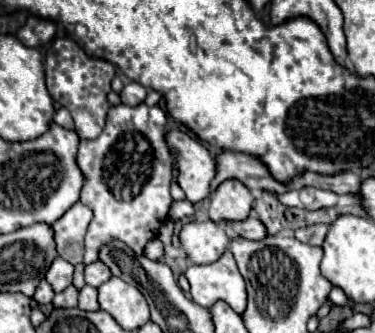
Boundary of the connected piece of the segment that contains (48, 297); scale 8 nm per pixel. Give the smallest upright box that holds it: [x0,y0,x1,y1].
[34,280,54,304]

